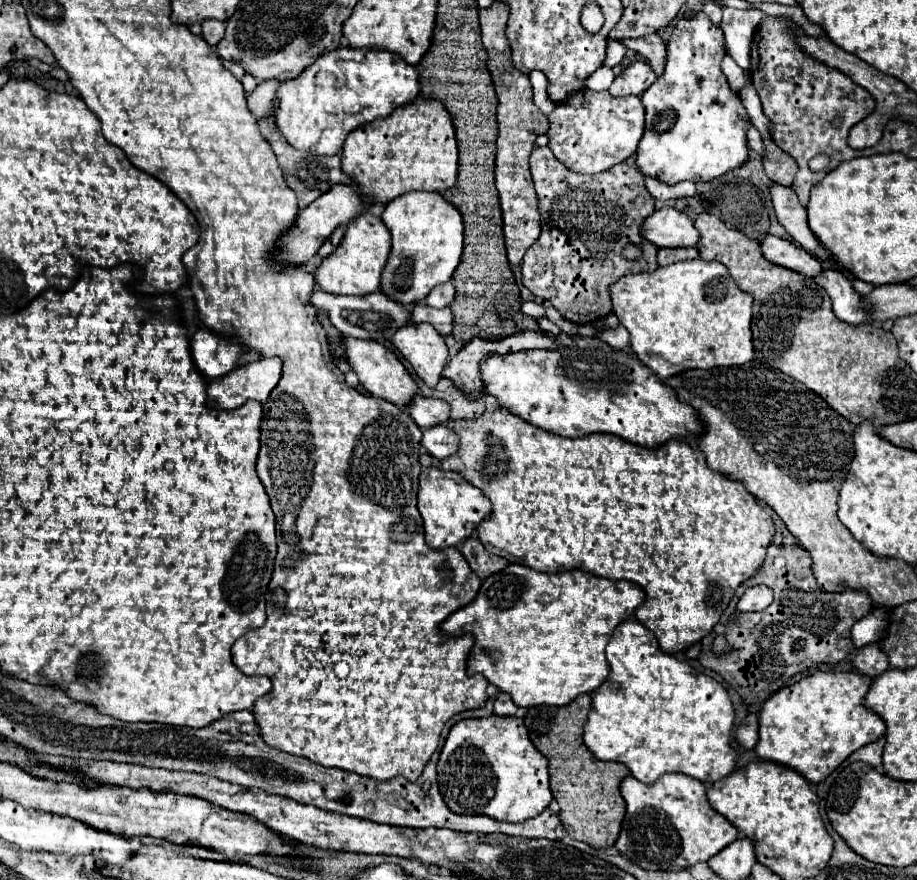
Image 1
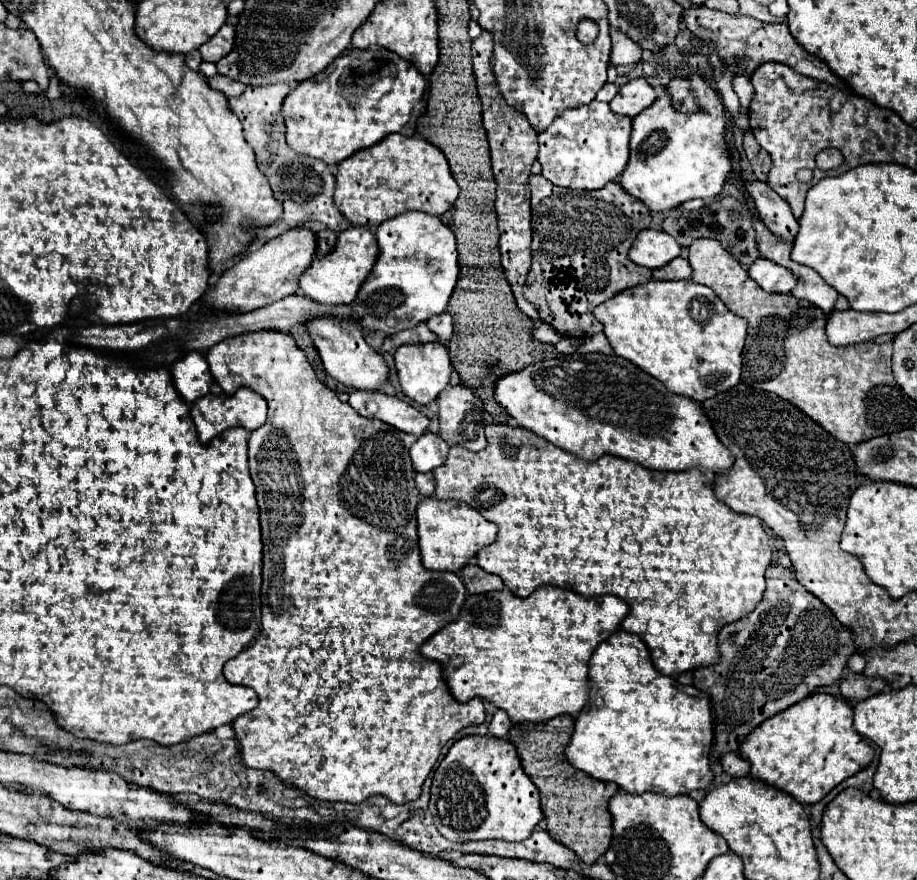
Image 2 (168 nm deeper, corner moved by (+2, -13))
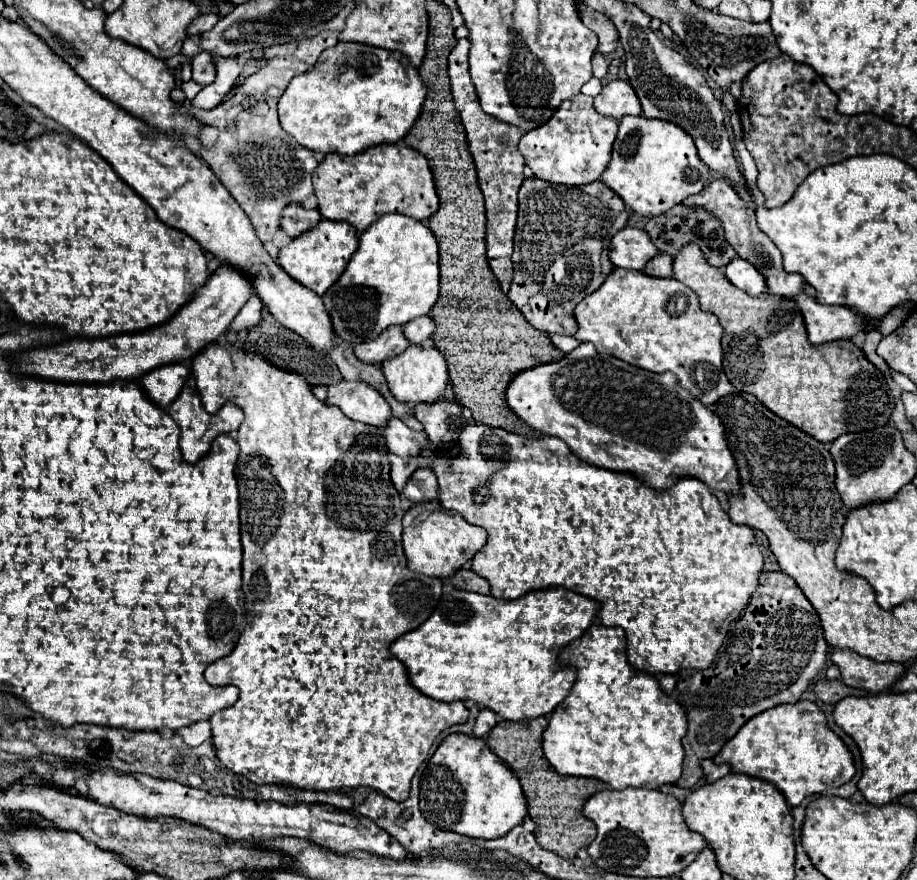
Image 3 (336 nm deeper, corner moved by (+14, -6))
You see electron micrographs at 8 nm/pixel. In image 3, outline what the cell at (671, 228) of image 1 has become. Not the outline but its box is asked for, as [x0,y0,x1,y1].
[609,228,657,270]

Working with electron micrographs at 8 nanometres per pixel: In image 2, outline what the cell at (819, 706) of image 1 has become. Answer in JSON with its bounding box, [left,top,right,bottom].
[739,693,875,803]

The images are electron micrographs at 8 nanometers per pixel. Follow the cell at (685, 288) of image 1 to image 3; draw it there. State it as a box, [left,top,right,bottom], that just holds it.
[573,268,733,406]

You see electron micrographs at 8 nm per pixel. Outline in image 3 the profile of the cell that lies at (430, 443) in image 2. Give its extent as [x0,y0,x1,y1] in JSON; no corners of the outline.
[381,418,427,458]

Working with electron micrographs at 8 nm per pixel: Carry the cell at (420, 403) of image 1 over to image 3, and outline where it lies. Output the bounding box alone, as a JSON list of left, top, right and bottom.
[325,382,391,426]

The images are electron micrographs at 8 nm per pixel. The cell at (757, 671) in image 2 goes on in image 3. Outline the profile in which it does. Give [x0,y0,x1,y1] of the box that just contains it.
[675,572,829,788]

